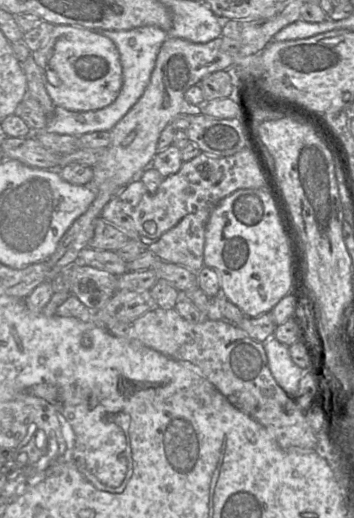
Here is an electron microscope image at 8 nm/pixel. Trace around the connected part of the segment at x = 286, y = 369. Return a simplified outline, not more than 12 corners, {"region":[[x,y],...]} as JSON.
{"region":[[275,337],[264,345],[274,379],[294,399],[309,370],[297,366]]}

